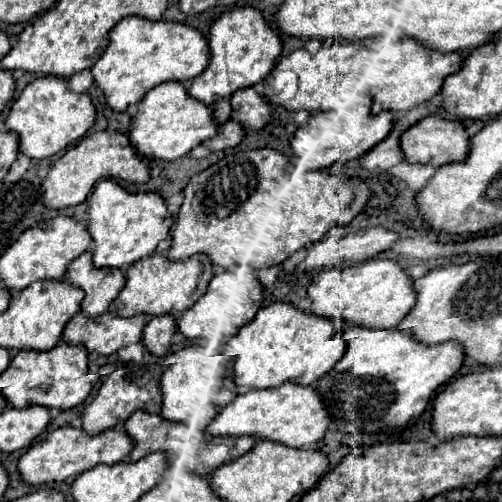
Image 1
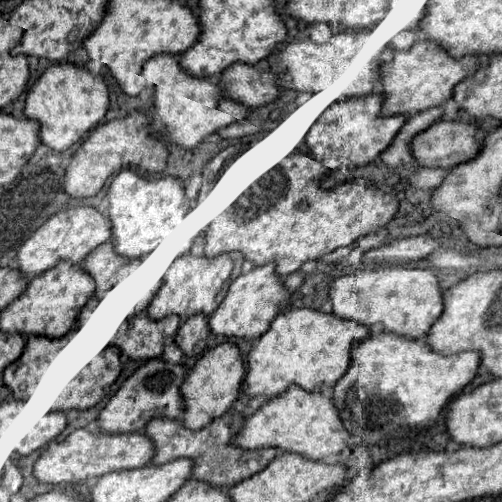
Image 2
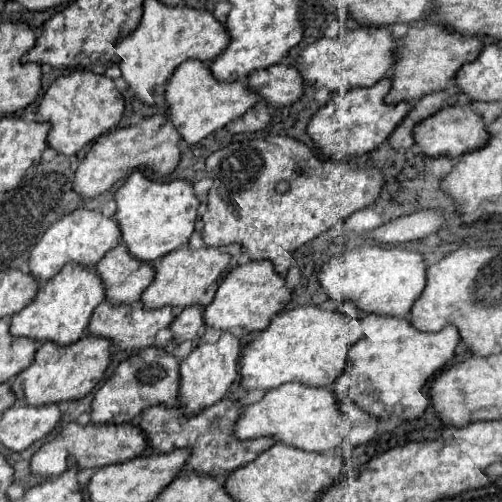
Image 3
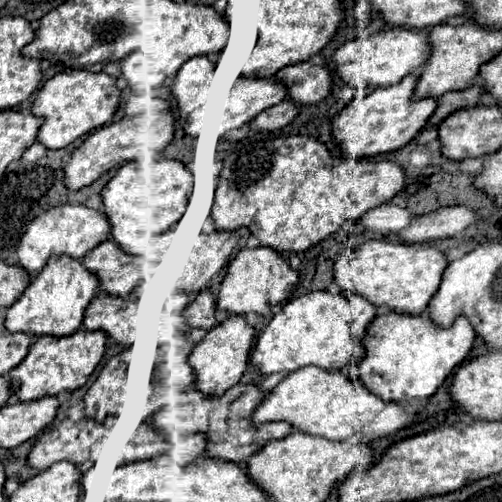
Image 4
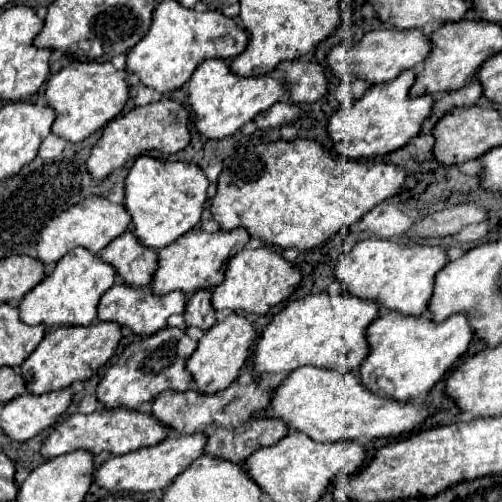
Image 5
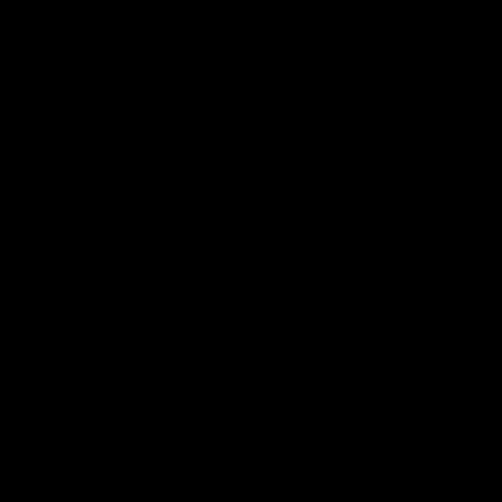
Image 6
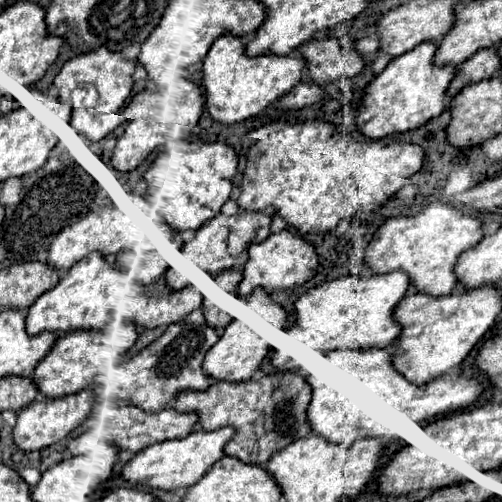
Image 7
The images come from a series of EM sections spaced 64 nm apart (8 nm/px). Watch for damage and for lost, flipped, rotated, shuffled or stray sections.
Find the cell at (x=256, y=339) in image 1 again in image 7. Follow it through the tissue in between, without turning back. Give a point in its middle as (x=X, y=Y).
(x=345, y=314)

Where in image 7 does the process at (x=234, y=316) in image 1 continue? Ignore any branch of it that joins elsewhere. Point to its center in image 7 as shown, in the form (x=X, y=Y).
(x=282, y=263)

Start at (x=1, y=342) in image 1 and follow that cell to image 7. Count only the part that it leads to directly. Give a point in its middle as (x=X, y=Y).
(x=81, y=300)

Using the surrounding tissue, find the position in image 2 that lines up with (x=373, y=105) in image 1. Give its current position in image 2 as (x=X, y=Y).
(x=377, y=110)

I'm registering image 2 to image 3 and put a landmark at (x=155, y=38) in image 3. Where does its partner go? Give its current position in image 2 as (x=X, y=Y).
(x=134, y=26)

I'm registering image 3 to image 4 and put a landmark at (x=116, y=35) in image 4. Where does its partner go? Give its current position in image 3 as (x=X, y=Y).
(x=113, y=23)

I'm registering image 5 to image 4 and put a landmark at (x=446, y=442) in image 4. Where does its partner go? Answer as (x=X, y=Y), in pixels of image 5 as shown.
(x=432, y=445)

